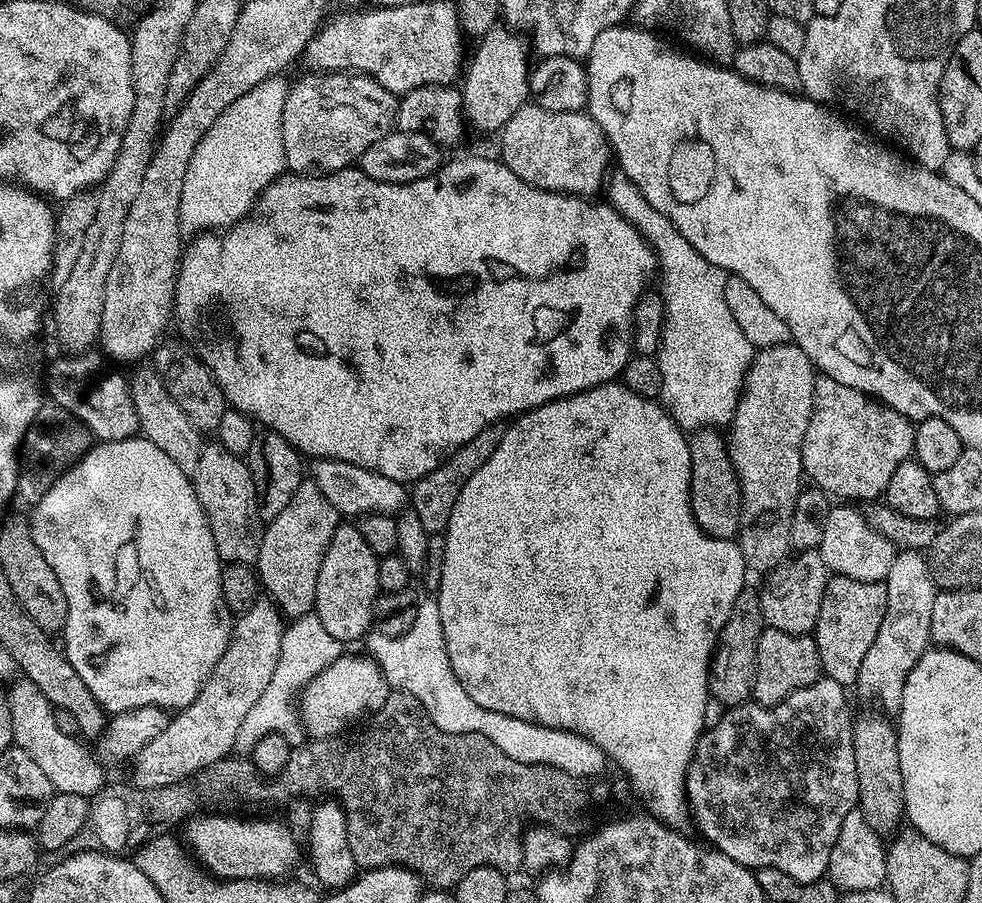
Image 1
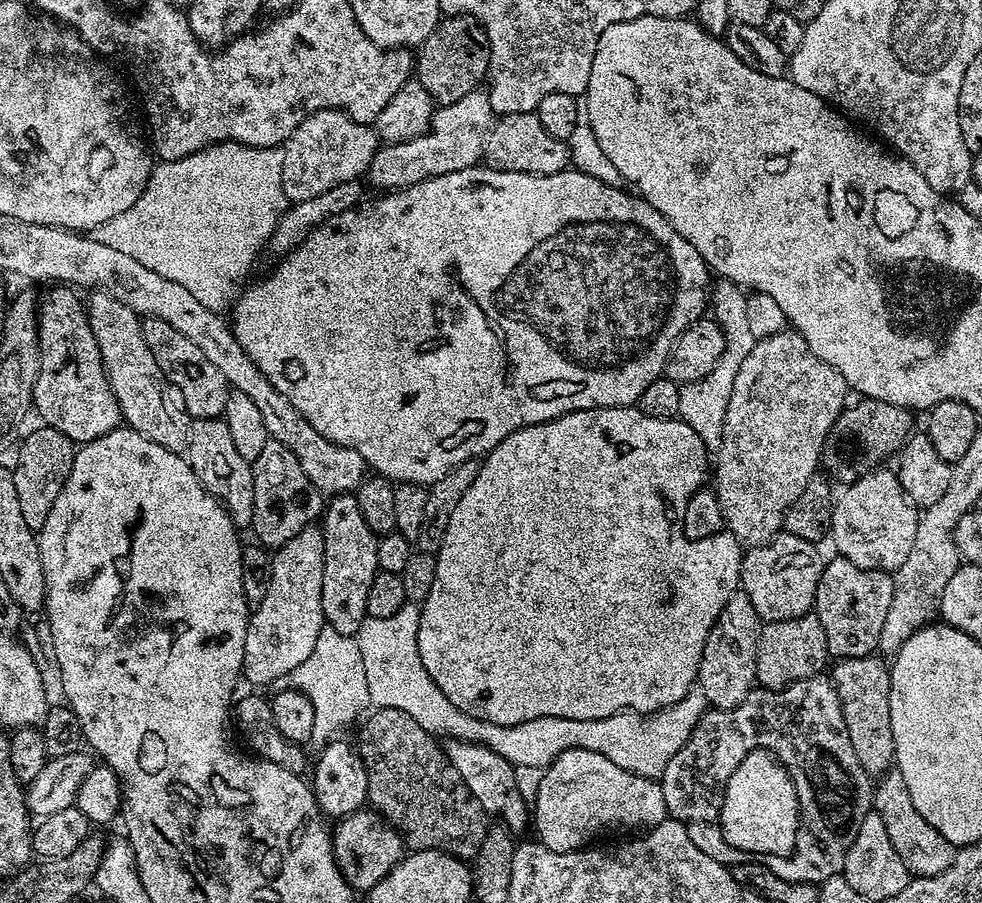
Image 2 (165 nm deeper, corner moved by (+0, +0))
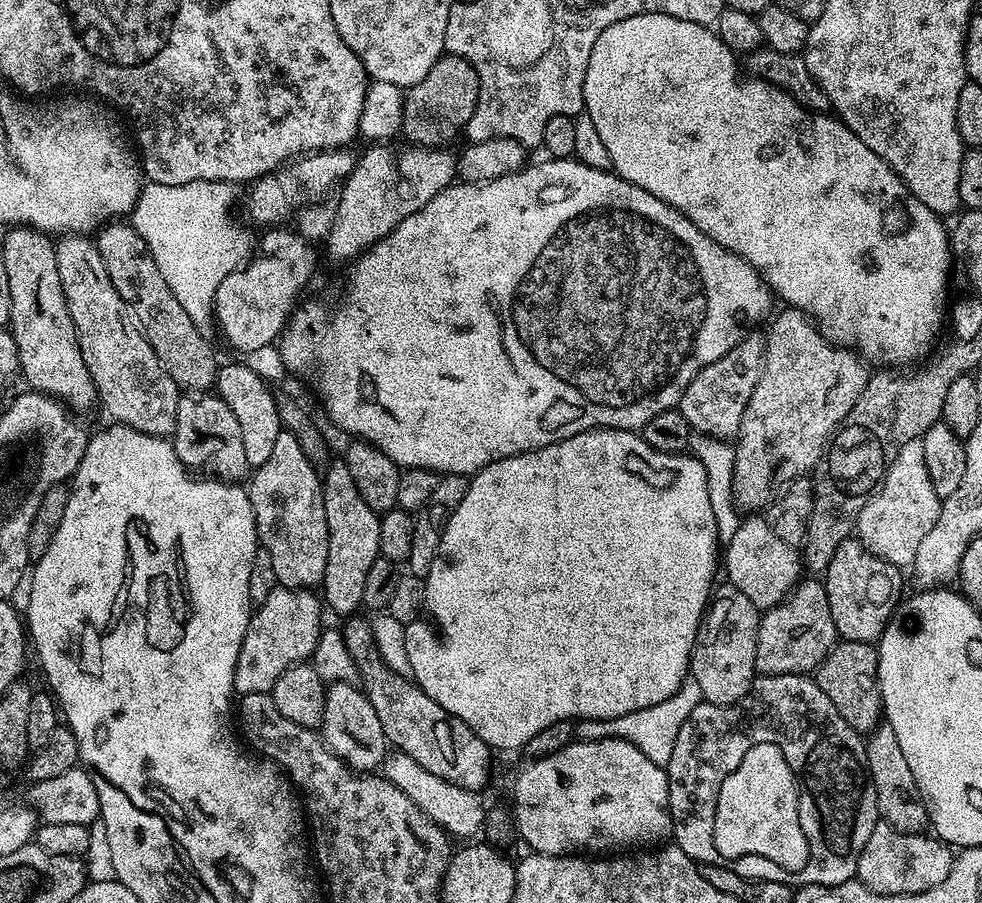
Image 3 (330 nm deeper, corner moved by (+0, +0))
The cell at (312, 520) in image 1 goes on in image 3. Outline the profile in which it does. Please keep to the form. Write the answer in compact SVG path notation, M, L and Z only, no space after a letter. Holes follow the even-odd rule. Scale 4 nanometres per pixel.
M277 586L266 602L253 611L246 638L234 670L235 691L240 694L271 693L274 682L290 666L305 663L320 641L322 600L315 591Z

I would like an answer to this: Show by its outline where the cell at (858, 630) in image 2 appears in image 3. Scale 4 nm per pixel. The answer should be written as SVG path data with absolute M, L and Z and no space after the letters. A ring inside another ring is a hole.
M855 538L846 539L838 546L834 558L830 558L830 566L822 574L822 583L826 598L830 598L830 618L834 618L840 640L871 645L879 641L902 600L900 591L904 588L904 580L900 576L903 576L901 569L870 554L870 550Z

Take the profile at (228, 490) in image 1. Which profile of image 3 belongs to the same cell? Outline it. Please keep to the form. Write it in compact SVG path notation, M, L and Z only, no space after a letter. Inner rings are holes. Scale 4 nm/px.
M181 391L178 398L176 429L171 434L172 448L189 470L201 468L201 473L211 474L225 482L240 482L249 475L246 453L242 446L242 429L230 411L230 406L222 402L215 391Z

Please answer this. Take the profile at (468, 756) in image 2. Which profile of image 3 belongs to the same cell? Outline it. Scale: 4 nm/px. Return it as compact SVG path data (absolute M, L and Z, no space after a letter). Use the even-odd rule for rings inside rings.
M356 614L343 621L344 641L356 660L362 680L364 676L364 693L370 698L370 706L374 706L374 714L378 714L378 722L382 722L389 745L397 752L410 754L418 766L430 770L430 774L438 774L438 778L446 778L446 782L454 782L454 786L462 786L471 792L484 790L488 784L488 767L492 764L493 749L482 742L482 738L478 738L478 734L474 734L466 722L442 710L442 706L427 696L415 680L388 671L376 652L371 623L362 617Z

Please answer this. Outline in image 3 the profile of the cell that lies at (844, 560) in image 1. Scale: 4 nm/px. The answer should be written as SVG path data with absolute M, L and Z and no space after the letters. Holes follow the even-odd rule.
M919 440L906 442L888 467L880 487L868 497L866 506L862 506L857 514L855 539L864 544L870 554L901 570L907 569L914 562L914 554L918 554L922 538L926 538L934 522L938 522L941 503L942 498L934 490L930 474L926 471L926 458L922 458Z

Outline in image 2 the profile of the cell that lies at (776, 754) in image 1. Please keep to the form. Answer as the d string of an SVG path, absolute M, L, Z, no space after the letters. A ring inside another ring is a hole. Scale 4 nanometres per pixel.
M827 675L811 676L779 690L757 686L738 706L712 708L705 712L686 746L670 758L670 766L666 766L658 781L666 798L669 817L686 826L690 842L698 846L702 854L710 854L710 858L719 864L731 866L763 862L768 850L744 850L734 844L732 852L720 844L716 828L722 786L738 760L754 744L776 748L776 754L792 768L808 828L808 836L800 836L800 858L796 862L770 858L768 869L778 874L778 878L814 885L831 876L841 875L846 850L850 850L850 842L854 842L854 834L858 834L862 818L873 811L874 784L854 754L850 734L846 734L836 687Z

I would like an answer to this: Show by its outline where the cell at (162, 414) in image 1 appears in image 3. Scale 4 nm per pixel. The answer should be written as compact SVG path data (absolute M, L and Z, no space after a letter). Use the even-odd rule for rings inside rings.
M84 234L61 235L55 246L62 294L66 294L66 306L82 350L82 362L86 362L86 370L90 370L99 403L104 403L105 410L117 424L125 424L142 434L171 437L176 429L181 389L160 365L160 359L122 294L114 290L102 254Z

